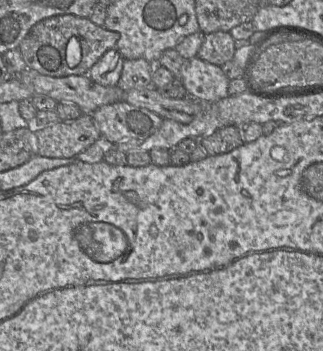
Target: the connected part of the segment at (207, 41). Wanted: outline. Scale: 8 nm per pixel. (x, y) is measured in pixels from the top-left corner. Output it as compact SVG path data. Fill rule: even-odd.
M216 31L205 35L197 57L221 67L233 60L236 48L237 42L229 32Z

